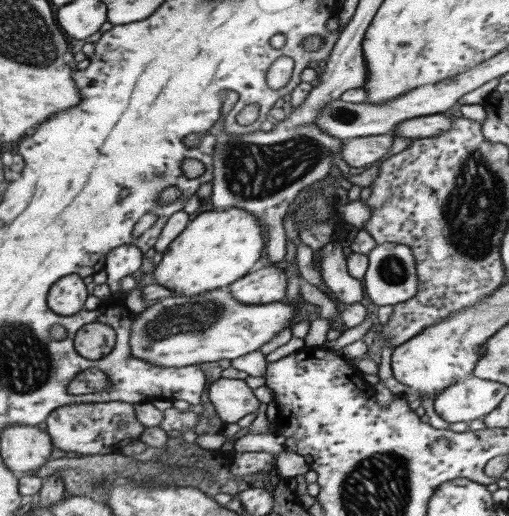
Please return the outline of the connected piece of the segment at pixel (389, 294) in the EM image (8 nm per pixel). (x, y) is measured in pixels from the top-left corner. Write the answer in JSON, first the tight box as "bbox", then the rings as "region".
{"bbox":[362,242,417,307],"region":[[[384,242],[377,244],[366,255],[368,256],[368,265],[362,279],[365,294],[373,304],[377,307],[387,305],[393,307],[395,304],[407,302],[415,296],[415,292],[417,292],[416,262],[408,246]]]}

